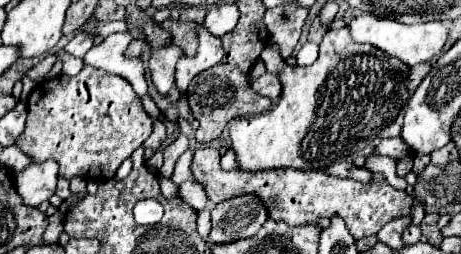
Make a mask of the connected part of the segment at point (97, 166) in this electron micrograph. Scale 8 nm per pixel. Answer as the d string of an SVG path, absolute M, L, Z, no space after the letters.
M84 66L78 76L58 76L52 80L44 80L36 84L34 92L28 98L28 118L24 132L16 138L16 146L32 158L32 162L44 162L48 158L60 164L60 176L72 180L80 176L84 180L106 182L114 178L118 166L132 156L132 152L142 146L142 142L152 134L152 118L144 112L140 98L132 90L130 82L108 74L106 70L98 70L92 66Z

